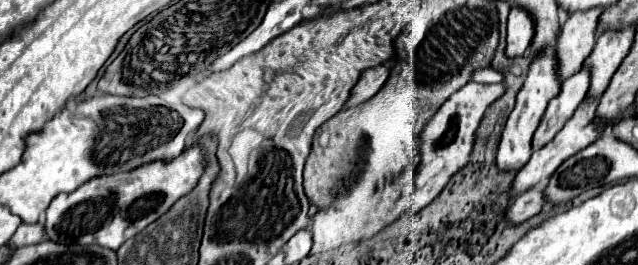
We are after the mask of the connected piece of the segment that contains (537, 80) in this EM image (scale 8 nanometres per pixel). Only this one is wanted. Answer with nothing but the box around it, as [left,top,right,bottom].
[498,45,562,171]

